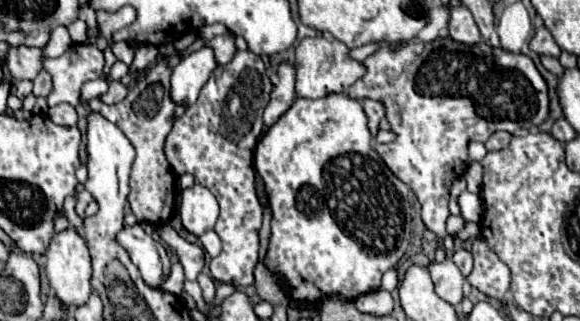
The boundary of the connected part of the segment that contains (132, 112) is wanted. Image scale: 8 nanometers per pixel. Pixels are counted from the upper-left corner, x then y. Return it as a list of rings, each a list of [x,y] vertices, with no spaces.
[[[159,60],[155,66],[151,66],[141,80],[135,82],[135,86],[129,90],[129,94],[113,106],[103,104],[101,100],[91,100],[89,110],[101,112],[107,120],[119,126],[123,134],[129,138],[129,142],[135,146],[137,156],[133,162],[131,178],[129,178],[129,206],[133,214],[137,216],[139,222],[149,222],[149,224],[165,224],[171,218],[171,212],[175,208],[175,174],[169,168],[169,162],[163,154],[165,146],[165,136],[169,134],[173,122],[175,122],[175,104],[171,100],[169,84],[171,84],[171,66],[167,60]]]

